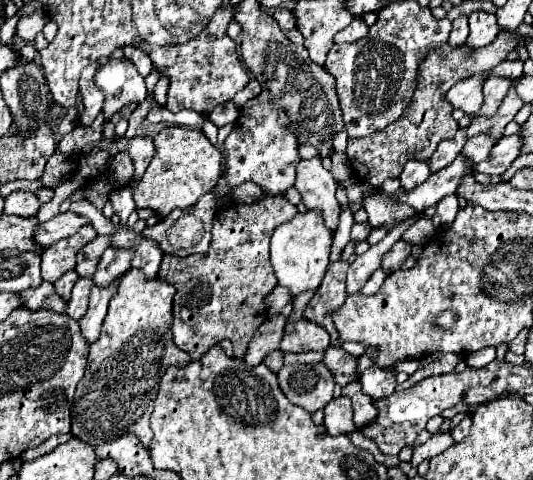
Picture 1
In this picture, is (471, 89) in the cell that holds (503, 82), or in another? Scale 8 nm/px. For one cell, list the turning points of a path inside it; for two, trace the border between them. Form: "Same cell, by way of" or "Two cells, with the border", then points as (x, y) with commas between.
Two cells, with the border (465, 113), (473, 114), (480, 111), (481, 105), (484, 101), (482, 88), (485, 79)

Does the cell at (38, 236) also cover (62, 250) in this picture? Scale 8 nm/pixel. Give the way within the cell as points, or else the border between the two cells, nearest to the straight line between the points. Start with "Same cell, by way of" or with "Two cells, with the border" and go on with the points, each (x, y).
Two cells, with the border (44, 248), (61, 239), (72, 237), (75, 233), (79, 232), (82, 226), (90, 222)

